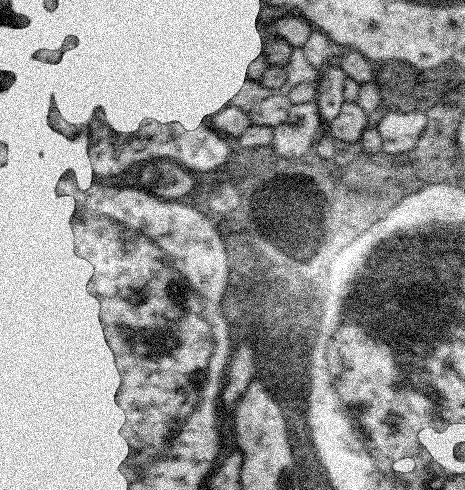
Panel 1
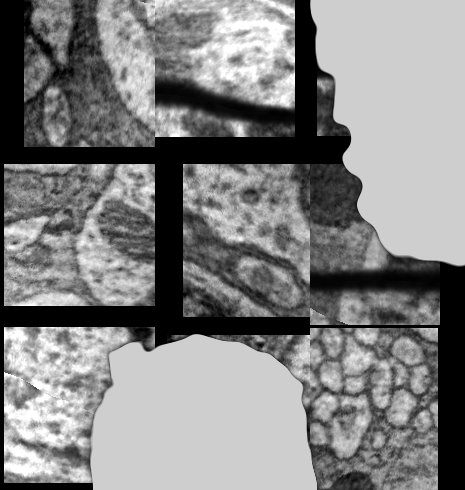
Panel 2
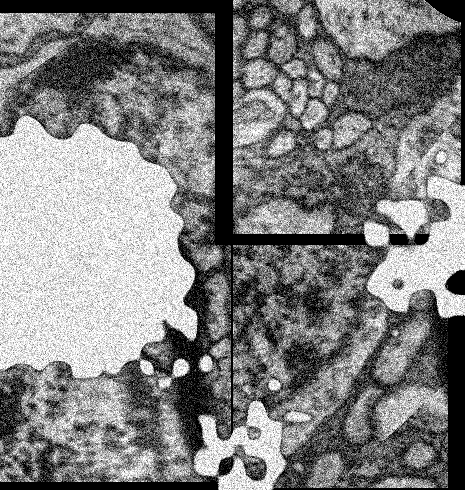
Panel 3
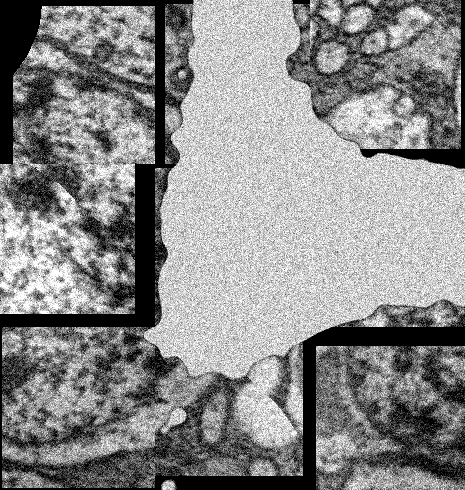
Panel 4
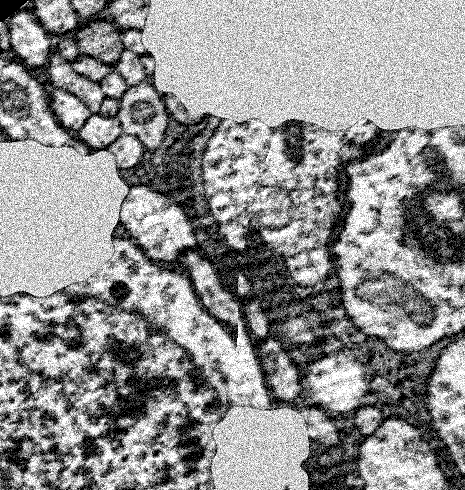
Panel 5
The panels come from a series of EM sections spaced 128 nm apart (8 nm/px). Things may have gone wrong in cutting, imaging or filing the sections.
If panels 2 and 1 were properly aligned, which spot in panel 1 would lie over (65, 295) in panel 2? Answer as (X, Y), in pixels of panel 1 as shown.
(448, 198)

